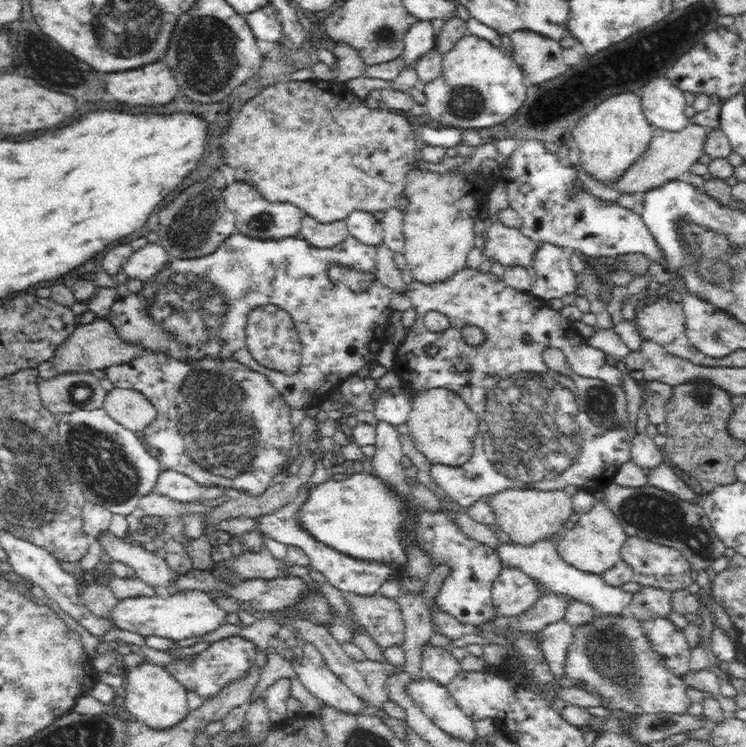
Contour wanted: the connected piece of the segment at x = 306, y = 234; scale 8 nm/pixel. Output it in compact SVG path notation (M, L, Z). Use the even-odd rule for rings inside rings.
M304 216L298 236L316 248L332 248L350 235L344 220L322 224L310 216Z

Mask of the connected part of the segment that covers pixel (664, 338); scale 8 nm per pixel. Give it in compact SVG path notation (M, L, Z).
M663 296L658 300L654 300L654 302L640 304L635 312L634 326L636 326L642 344L651 342L651 344L663 348L667 353L678 358L689 360L700 366L710 367L712 357L696 350L685 335L685 316L683 315L682 303L671 301Z

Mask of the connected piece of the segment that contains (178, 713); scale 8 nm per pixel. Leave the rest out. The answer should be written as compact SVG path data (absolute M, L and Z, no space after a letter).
M147 662L138 667L127 668L125 684L128 685L128 710L133 718L144 725L158 731L172 731L191 713L186 701L187 690L173 677L160 669L159 666Z

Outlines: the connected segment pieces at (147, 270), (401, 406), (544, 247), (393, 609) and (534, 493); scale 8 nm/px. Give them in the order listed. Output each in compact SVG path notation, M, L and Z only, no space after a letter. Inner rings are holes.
M159 241L147 243L146 246L138 248L124 264L121 272L128 274L130 278L138 278L145 282L154 272L158 271L162 264L166 264L169 259L167 251L161 246Z
M403 386L393 390L392 393L384 393L380 396L375 406L375 418L378 423L383 422L390 426L398 426L407 422L412 401Z
M550 242L537 243L530 263L535 279L528 292L546 300L574 292L580 278L570 269L571 255Z
M345 592L343 597L352 616L379 647L387 647L404 640L403 609L398 598L386 598L379 593L356 592Z
M507 488L503 491L488 492L482 499L491 508L496 524L502 532L509 534L512 541L520 543L530 544L550 535L556 538L559 526L575 518L571 498L564 489Z

